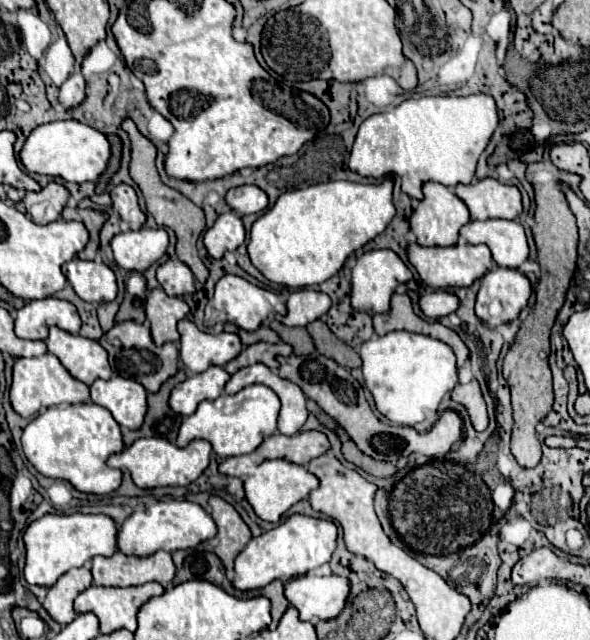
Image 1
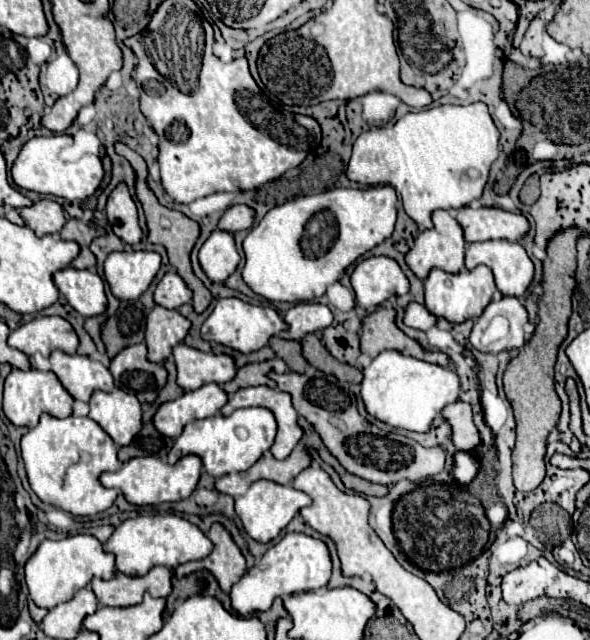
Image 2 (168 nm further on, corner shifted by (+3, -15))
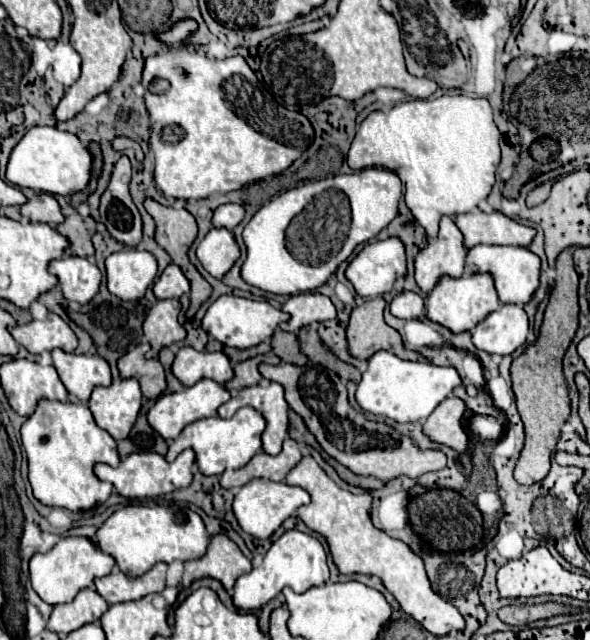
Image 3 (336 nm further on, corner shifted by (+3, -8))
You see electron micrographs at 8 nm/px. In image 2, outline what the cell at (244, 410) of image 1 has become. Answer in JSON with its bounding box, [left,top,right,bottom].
[168,408,276,478]

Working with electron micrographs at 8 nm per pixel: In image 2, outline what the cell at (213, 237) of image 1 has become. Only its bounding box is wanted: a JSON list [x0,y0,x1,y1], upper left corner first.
[200,230,240,282]

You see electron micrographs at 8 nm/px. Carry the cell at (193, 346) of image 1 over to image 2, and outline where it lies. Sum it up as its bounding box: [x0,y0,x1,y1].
[174,344,234,392]

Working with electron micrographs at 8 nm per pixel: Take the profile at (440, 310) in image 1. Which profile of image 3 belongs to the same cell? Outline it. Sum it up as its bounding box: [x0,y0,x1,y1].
[390,291,424,319]

